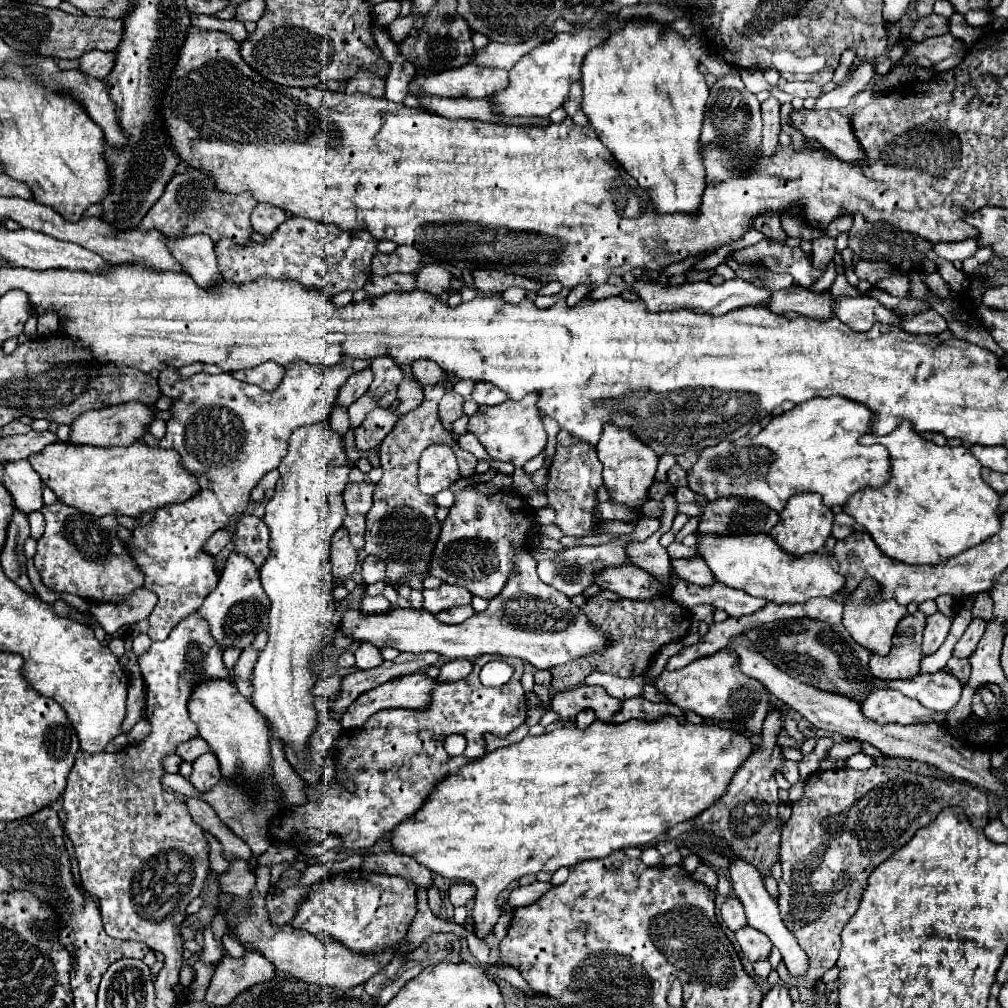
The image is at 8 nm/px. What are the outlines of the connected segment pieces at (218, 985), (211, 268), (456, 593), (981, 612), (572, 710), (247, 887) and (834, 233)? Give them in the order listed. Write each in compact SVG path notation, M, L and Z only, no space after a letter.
M248 947L246 953L238 959L224 955L220 965L216 967L216 973L204 999L208 1005L214 1007L228 1005L234 1001L238 993L242 993L250 985L270 981L274 975L276 975L274 965L252 947Z
M194 235L170 239L170 249L174 249L176 257L182 257L182 261L186 261L186 271L198 287L214 289L224 281L210 237Z
M440 585L438 589L424 589L424 609L430 613L440 613L442 609L458 607L458 605L470 605L472 593L466 587L460 585Z
M976 593L968 597L972 601L972 617L992 621L994 617L994 601L990 599L988 593Z
M576 685L574 689L560 691L556 693L548 703L544 703L534 691L526 693L526 703L530 709L540 709L540 711L552 711L560 719L568 719L576 715L580 709L594 709L596 717L602 721L612 721L612 715L620 709L622 699L612 697L604 687L600 685Z
M232 861L230 871L220 875L220 885L226 893L232 893L232 895L240 897L242 901L248 901L254 885L256 885L256 879L254 879L252 871L246 869L244 861Z
M838 217L838 219L834 219L834 221L826 227L824 233L826 233L828 237L836 239L840 233L850 231L850 227L852 227L852 217Z

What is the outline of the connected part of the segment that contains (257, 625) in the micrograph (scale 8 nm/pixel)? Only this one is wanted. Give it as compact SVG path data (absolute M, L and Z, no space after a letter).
M232 553L228 557L228 563L220 575L218 587L210 593L210 597L204 599L202 607L198 609L198 615L208 621L210 635L222 649L246 649L254 637L266 629L268 625L268 611L270 611L270 601L264 597L264 589L260 585L260 575L254 569L254 563L248 557Z

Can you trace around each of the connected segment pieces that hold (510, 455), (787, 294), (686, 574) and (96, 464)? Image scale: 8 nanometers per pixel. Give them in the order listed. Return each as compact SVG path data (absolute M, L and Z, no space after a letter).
M532 391L520 401L508 399L494 407L478 407L478 411L470 417L468 431L476 435L476 439L482 443L482 447L492 459L512 463L514 467L520 469L528 459L536 457L546 447L546 431L536 403L538 391Z
M794 283L788 289L774 291L770 297L768 309L772 313L786 313L796 311L800 315L812 317L812 319L828 319L830 313L830 295L814 295L812 291L804 289L802 285Z
M686 557L686 559L672 559L672 569L678 573L678 577L694 583L694 585L712 585L714 573L706 565L702 557Z
M134 441L130 447L82 445L78 449L74 449L74 445L54 443L42 453L32 455L30 463L60 501L98 517L140 517L142 513L188 501L200 491L198 477L182 465L182 457L174 453L174 449L150 447L144 441Z

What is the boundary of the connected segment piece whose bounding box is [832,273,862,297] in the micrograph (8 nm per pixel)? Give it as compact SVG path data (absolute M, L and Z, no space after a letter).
M840 273L840 275L836 277L836 281L832 283L832 295L836 295L836 297L838 297L838 295L850 295L850 297L852 297L854 293L856 293L856 295L862 295L860 289L852 287L852 285L846 281L846 275Z

